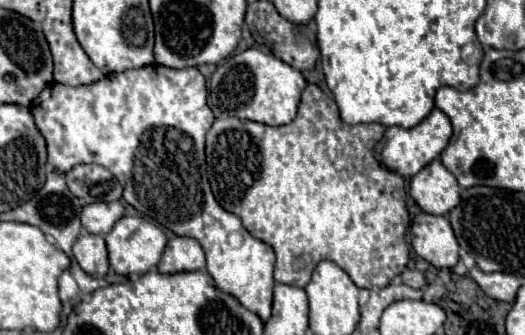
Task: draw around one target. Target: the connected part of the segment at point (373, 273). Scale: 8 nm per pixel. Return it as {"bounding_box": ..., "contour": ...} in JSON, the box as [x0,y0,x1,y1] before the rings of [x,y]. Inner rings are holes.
{"bounding_box":[207,85,409,289],"contour":[[[307,85],[301,95],[297,117],[291,125],[269,127],[253,121],[241,123],[237,117],[215,119],[207,133],[207,179],[217,203],[237,215],[243,227],[259,241],[273,247],[277,255],[275,281],[295,287],[309,283],[311,271],[295,269],[295,261],[309,255],[313,265],[319,261],[337,263],[359,289],[387,287],[409,263],[405,231],[409,213],[405,207],[405,181],[399,173],[385,169],[375,159],[375,145],[385,127],[381,123],[347,125],[339,117],[337,103],[317,85]]]}

